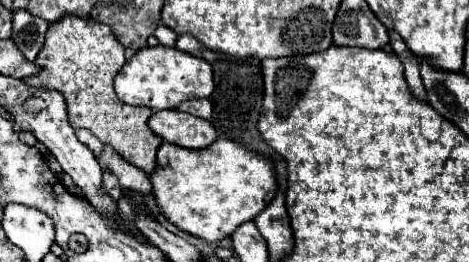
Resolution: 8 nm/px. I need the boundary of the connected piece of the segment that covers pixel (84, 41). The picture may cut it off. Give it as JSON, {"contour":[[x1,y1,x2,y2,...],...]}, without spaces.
{"contour":[[65,16,53,22,35,64,41,66,41,72,25,78,25,82,37,88,59,90,67,100,69,122,73,128,89,130,143,172,151,174,155,170,157,148,163,140,147,128,147,120,153,114,151,108,129,106,121,102,113,90,115,72,125,64,125,48,113,36,109,26,97,24,93,18,79,16]]}

